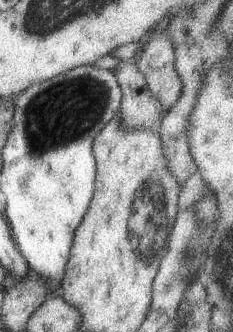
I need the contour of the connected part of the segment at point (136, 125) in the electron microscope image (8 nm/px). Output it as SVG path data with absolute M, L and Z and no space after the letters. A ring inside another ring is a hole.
M122 60L113 70L122 91L119 118L122 127L126 129L156 128L166 107L152 97L152 92L146 85L146 80L138 71L135 60Z

